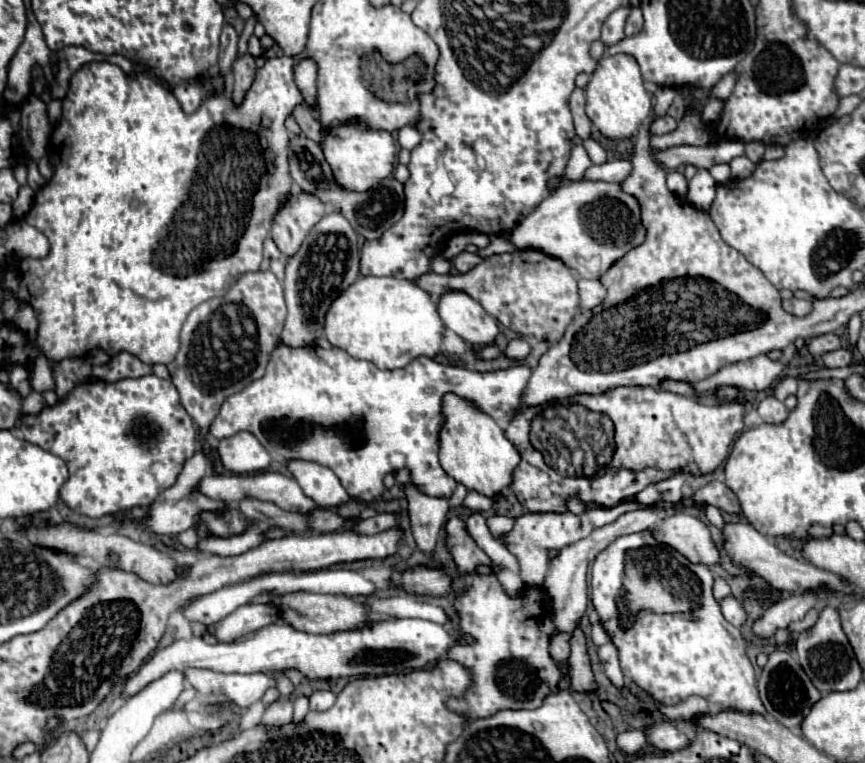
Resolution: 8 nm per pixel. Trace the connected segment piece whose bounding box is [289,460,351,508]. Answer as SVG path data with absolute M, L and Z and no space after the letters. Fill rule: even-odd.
M291 460L289 470L299 482L301 490L321 508L337 508L345 506L351 496L341 486L339 478L333 474L333 470L319 466L315 462L303 462L303 460Z

